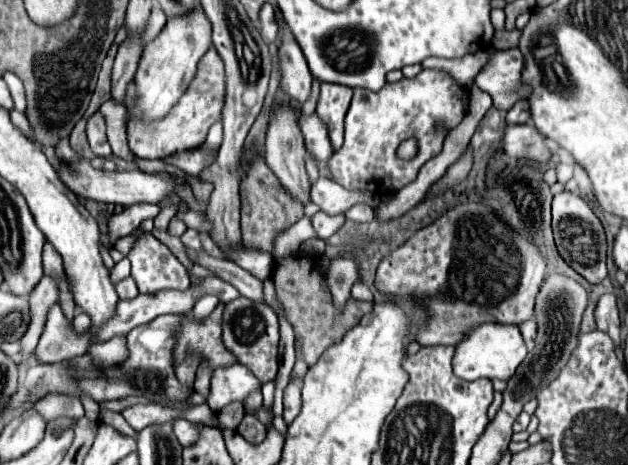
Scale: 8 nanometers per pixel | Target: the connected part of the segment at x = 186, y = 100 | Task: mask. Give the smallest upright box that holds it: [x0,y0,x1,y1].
[128,47,226,159]

